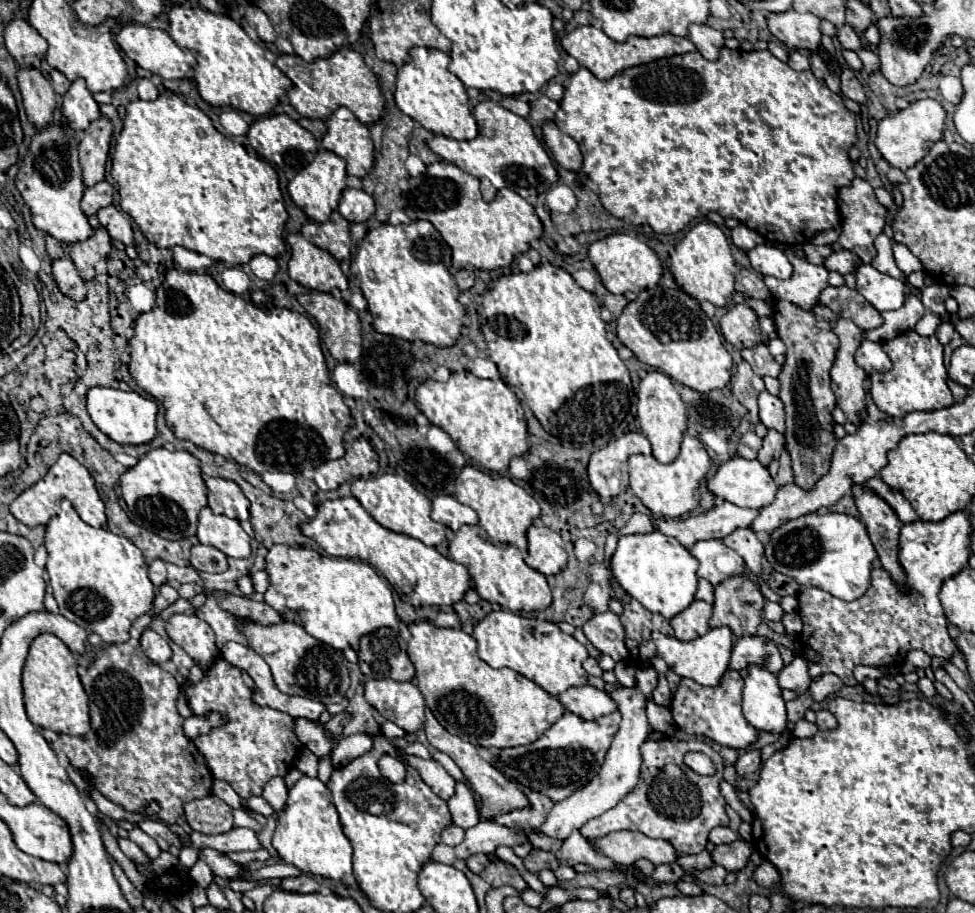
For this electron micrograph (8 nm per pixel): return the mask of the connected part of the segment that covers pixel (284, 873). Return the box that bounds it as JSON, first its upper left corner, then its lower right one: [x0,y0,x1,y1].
[249,862,303,880]

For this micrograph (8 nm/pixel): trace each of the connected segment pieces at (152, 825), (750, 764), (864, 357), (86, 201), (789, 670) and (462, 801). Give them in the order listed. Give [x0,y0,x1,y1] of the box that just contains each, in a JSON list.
[[137,820,179,852],[735,750,761,776],[857,340,891,374],[81,180,115,216],[779,656,811,694],[447,782,479,830]]

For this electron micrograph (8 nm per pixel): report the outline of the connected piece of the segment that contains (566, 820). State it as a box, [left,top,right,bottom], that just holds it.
[541,666,657,838]

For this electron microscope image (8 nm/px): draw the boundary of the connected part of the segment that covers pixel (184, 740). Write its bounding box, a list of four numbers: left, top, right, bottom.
[53,584,211,824]

